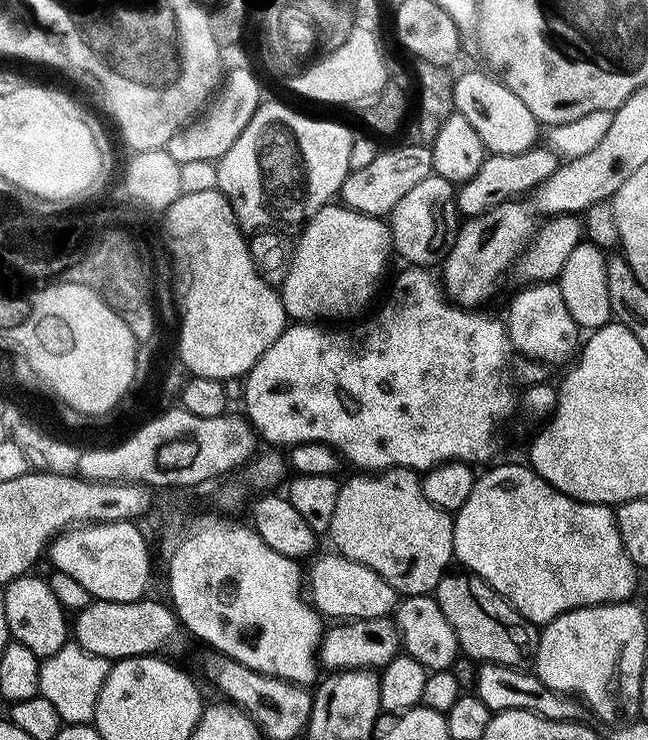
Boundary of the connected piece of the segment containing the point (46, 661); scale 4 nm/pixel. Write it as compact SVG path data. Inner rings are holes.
M69 642L62 650L58 650L58 654L43 657L39 695L54 705L64 724L92 724L96 718L98 694L102 694L102 682L106 682L112 666L113 661L90 654L79 644Z

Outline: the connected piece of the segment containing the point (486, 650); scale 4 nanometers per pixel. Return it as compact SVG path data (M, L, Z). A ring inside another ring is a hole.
M467 570L459 571L445 572L434 595L438 606L442 606L442 614L446 614L446 622L450 622L450 630L458 638L461 653L475 662L524 668L534 656L533 625L482 577Z

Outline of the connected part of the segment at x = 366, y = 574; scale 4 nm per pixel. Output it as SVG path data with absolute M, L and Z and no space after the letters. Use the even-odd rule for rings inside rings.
M339 554L331 555L317 555L311 561L312 569L306 572L306 596L321 617L340 616L336 618L347 618L349 621L373 620L388 616L395 609L398 603L396 589L374 574L374 570Z

